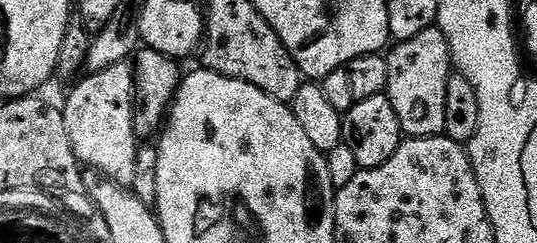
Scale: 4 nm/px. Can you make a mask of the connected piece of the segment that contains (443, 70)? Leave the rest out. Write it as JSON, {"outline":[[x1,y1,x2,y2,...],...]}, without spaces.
{"outline":[[440,29,425,30,412,40,397,43,389,51,388,84,386,97,402,125,406,138,437,138,444,131,444,99,448,97,448,80,452,73,450,49,444,32]]}

